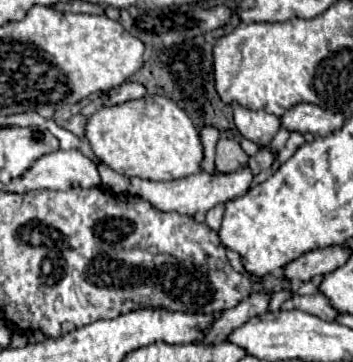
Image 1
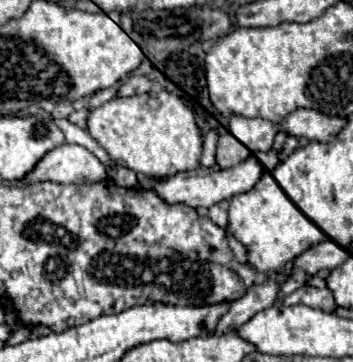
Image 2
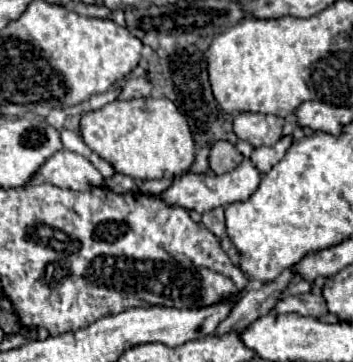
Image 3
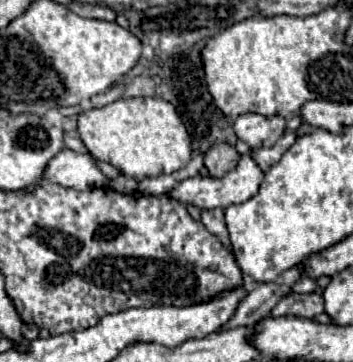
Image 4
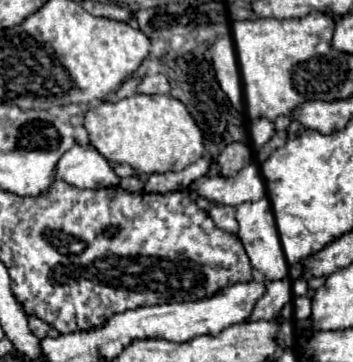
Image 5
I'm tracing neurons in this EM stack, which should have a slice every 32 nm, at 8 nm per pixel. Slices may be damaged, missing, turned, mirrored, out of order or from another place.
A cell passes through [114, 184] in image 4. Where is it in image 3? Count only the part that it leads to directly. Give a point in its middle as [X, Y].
[120, 183]

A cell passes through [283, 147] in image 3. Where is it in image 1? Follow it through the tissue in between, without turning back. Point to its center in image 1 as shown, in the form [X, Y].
[264, 160]

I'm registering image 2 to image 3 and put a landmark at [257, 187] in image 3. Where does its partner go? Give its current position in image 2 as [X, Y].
[262, 180]

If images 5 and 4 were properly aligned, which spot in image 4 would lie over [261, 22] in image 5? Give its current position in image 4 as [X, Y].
[273, 19]

